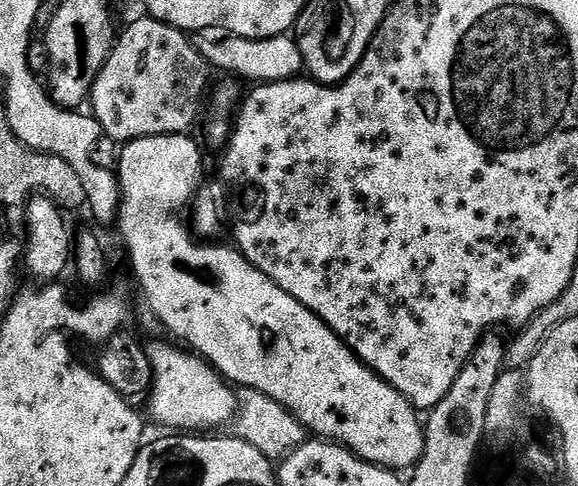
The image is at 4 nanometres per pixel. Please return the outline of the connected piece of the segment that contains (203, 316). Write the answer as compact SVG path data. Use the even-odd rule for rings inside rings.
M188 134L151 136L141 140L129 140L121 147L124 149L120 152L120 168L118 167L120 178L118 229L120 228L121 234L124 235L124 244L128 247L129 258L132 259L132 272L136 275L137 282L140 283L139 295L144 296L146 302L150 302L154 314L158 314L158 318L164 323L165 329L169 333L173 332L177 336L175 339L181 345L190 346L195 355L207 360L225 380L233 385L240 388L253 388L270 398L274 398L274 402L286 406L290 410L290 414L294 414L294 418L298 418L298 422L302 422L313 437L343 444L351 448L356 455L361 456L363 460L368 460L371 464L378 464L382 468L411 469L419 463L421 456L424 455L422 420L421 417L420 420L416 417L419 415L417 409L412 407L412 403L401 392L394 390L394 386L387 384L372 368L366 367L338 338L338 334L334 334L334 330L330 330L330 326L326 326L326 322L322 322L322 318L318 318L310 310L306 310L306 306L302 306L302 302L298 302L298 298L290 298L290 294L286 294L286 290L282 290L277 284L270 282L270 278L266 278L266 274L262 274L262 270L258 270L252 265L239 250L232 246L223 248L222 245L216 244L220 242L198 242L193 229L189 227L186 220L186 225L184 225L180 211L184 207L187 209L193 203L194 197L201 191L202 185L205 183L205 181L203 182L204 156L200 153L199 146L191 140L192 138Z

